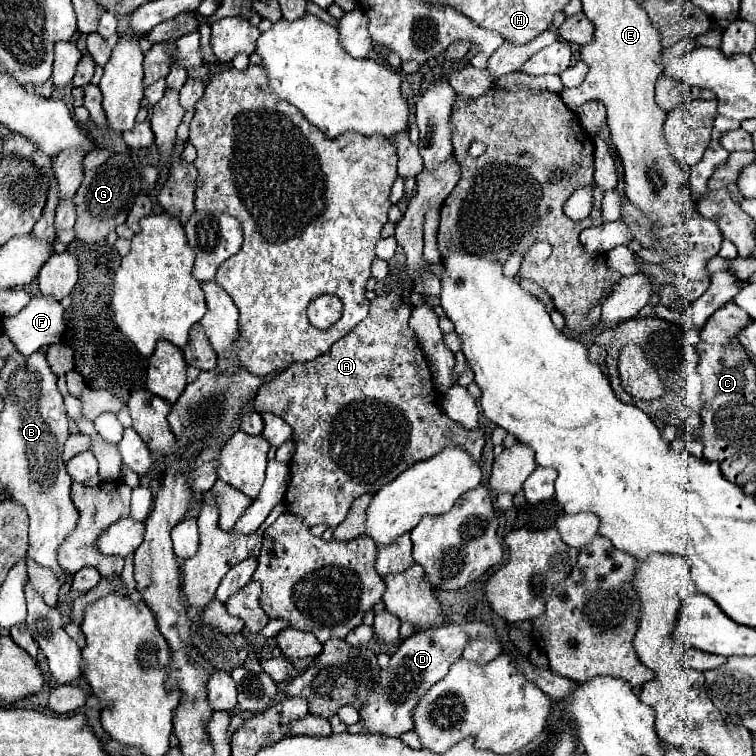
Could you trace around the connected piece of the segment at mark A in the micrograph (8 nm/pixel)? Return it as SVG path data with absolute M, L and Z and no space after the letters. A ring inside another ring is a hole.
M396 294L376 296L370 302L370 314L344 338L340 338L324 356L310 362L290 364L276 374L270 382L264 382L254 398L258 412L272 412L282 416L292 426L292 440L296 452L290 460L290 486L284 496L286 512L292 512L304 520L306 526L326 524L336 528L350 510L354 498L362 494L374 494L404 468L414 462L436 456L446 444L464 446L472 460L480 462L484 448L484 430L468 430L462 424L450 420L440 410L438 392L432 384L432 372L422 350L416 346L416 336L408 326L412 308Z

